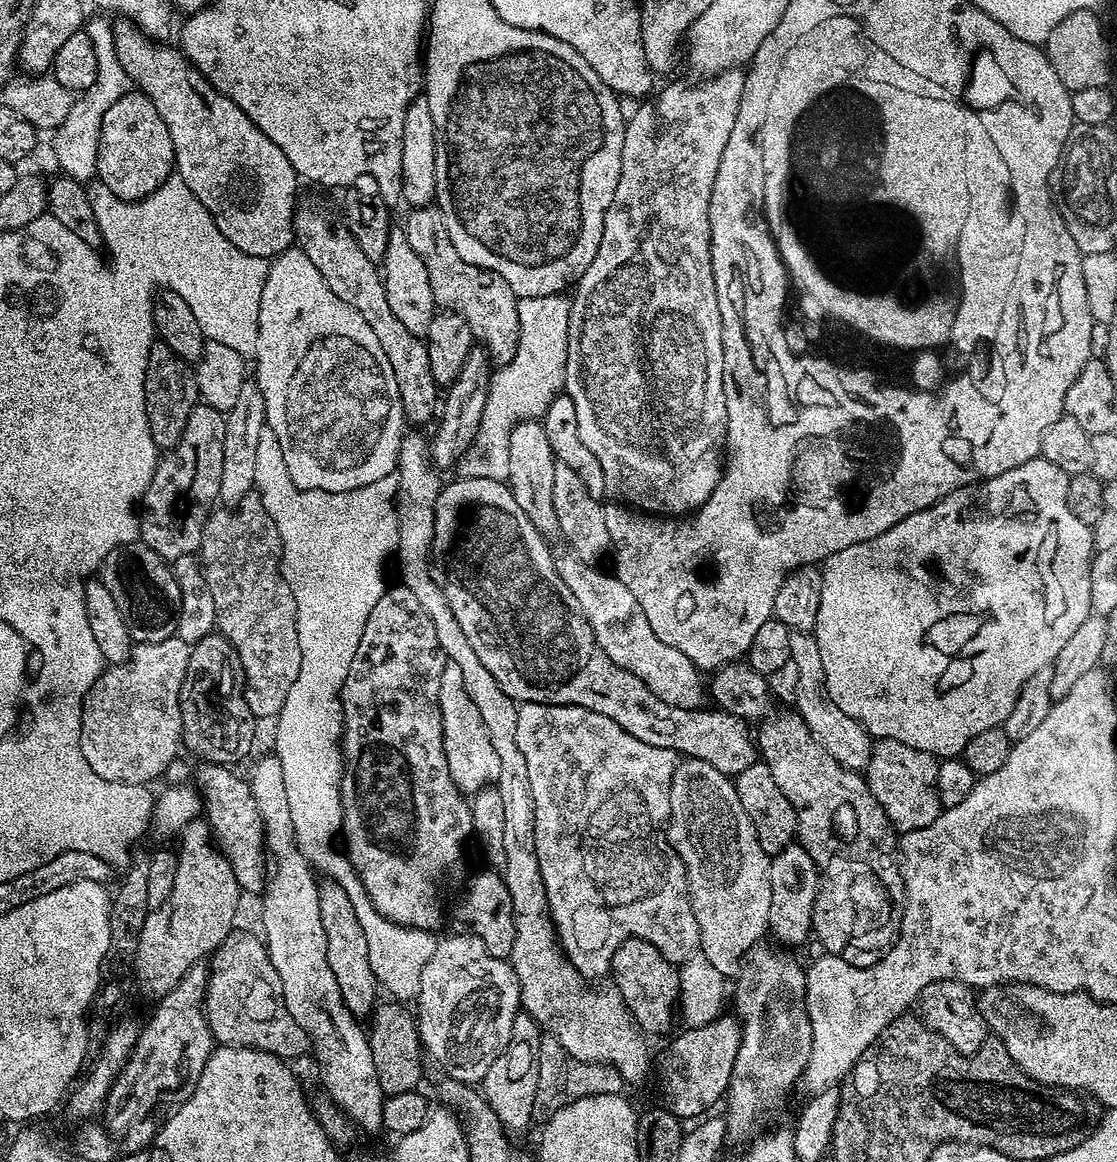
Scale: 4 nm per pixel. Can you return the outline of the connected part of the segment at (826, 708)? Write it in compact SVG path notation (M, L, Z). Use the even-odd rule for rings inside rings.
M793 630L790 634L790 658L794 666L798 666L798 694L794 705L795 711L799 712L816 741L841 766L853 770L867 769L874 737L857 720L850 718L850 714L834 706L830 698L830 690L826 690L826 669L822 666L822 654L818 650L815 635Z

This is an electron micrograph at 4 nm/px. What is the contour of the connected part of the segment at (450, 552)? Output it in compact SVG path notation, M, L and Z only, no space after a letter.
M467 474L461 475L461 477L461 480L452 480L449 484L447 481L438 494L434 538L430 553L432 577L434 582L438 582L438 590L442 590L442 594L446 594L446 602L450 602L450 610L454 610L454 618L458 618L458 626L462 626L462 634L466 634L466 642L470 642L470 646L474 649L474 654L478 654L482 666L486 666L486 670L490 670L490 674L494 674L494 682L498 682L498 686L502 686L502 690L511 700L520 704L582 706L586 710L594 710L594 714L602 714L604 717L610 718L610 722L618 722L618 726L622 730L626 730L626 734L634 734L634 738L638 738L638 742L646 742L646 746L675 750L684 758L705 760L710 762L710 766L714 766L714 770L722 770L722 774L733 778L742 774L742 770L758 763L758 744L747 720L740 720L734 714L719 710L704 712L705 710L695 708L670 706L670 702L662 702L662 698L655 696L646 686L646 682L642 682L642 678L638 678L630 670L614 663L606 654L606 650L602 650L602 646L598 646L598 642L594 638L594 630L590 626L586 614L582 614L582 606L578 606L578 602L574 598L574 594L570 594L566 582L562 582L555 563L551 559L549 561L543 560L545 533L536 528L534 522L530 522L530 518L526 518L526 510L522 510L522 506L518 506L518 502L514 502L512 489L505 481L494 478L482 478Z

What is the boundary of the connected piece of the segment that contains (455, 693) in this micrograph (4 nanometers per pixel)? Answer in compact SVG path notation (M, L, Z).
M447 659L442 670L442 682L438 686L438 706L442 714L442 746L450 778L454 778L457 788L465 794L475 794L479 788L489 787L496 778L498 754L494 754L494 746L490 746L478 706L474 706L474 702L470 702L470 694L466 694L462 670Z

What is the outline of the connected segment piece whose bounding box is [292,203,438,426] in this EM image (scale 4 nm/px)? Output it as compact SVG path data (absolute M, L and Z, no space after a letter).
M301 203L292 220L295 247L300 248L302 254L310 258L310 262L314 262L318 274L326 278L326 286L330 286L330 290L334 290L334 294L338 294L342 302L354 306L354 310L358 310L358 314L366 318L366 326L374 330L394 370L394 382L398 382L398 398L402 402L405 421L412 426L431 425L438 412L438 385L434 382L434 374L430 374L427 343L421 337L410 334L406 325L394 315L394 310L390 310L381 269L370 262L370 258L366 258L362 250L358 250L358 242L354 242L347 228L337 221L336 224L326 209L319 208L316 204Z

